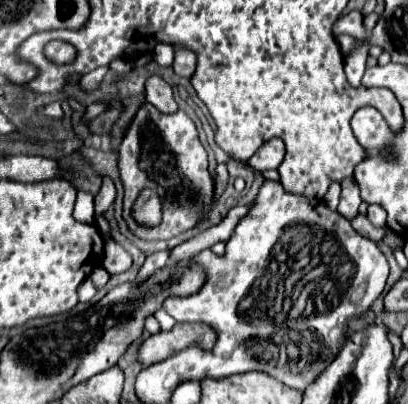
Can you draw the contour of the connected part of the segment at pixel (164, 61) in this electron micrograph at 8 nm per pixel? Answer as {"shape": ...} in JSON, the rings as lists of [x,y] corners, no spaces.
{"shape":[[[156,44],[151,54],[153,60],[163,66],[171,66],[174,61],[173,47],[168,44]]]}

